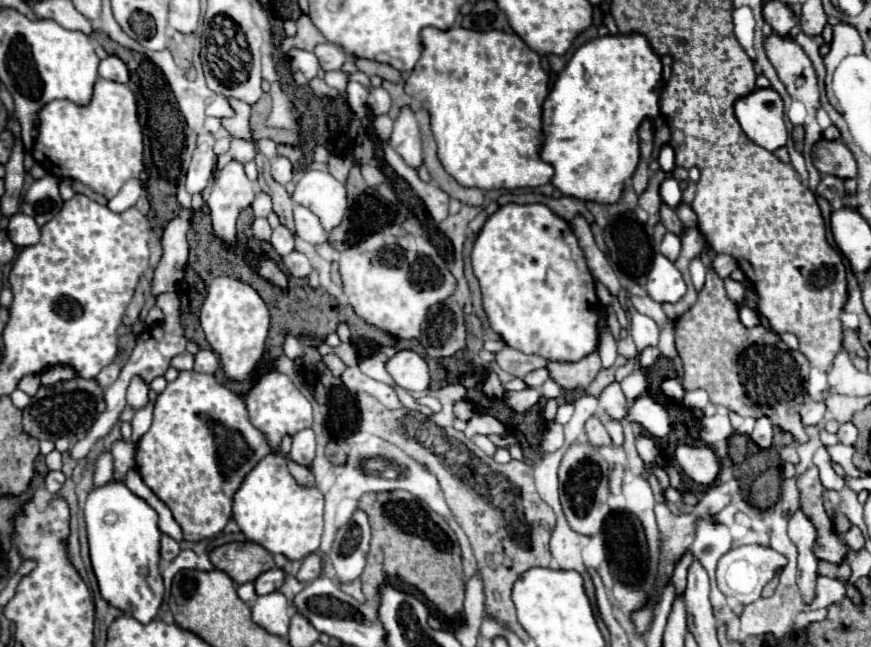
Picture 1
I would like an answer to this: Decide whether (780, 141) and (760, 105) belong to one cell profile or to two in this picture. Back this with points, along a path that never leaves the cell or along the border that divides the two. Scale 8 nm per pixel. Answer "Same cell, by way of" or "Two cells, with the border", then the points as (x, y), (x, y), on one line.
Same cell, by way of (770, 123)

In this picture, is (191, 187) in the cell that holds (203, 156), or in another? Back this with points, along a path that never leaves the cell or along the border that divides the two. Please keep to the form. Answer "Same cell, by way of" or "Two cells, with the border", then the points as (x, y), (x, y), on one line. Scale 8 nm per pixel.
Same cell, by way of (201, 172)

